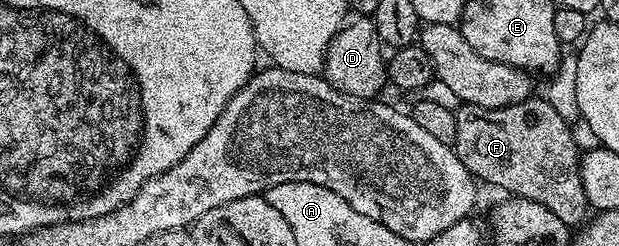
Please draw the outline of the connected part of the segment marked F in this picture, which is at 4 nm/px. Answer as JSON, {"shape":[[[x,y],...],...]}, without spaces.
{"shape":[[[531,96],[528,101],[498,109],[464,104],[455,111],[455,114],[457,116],[455,154],[477,181],[481,183],[484,181],[500,188],[507,195],[542,204],[571,228],[581,225],[587,219],[590,207],[584,194],[583,182],[580,180],[580,149],[578,150],[571,132],[571,125],[556,113],[545,98]]]}

